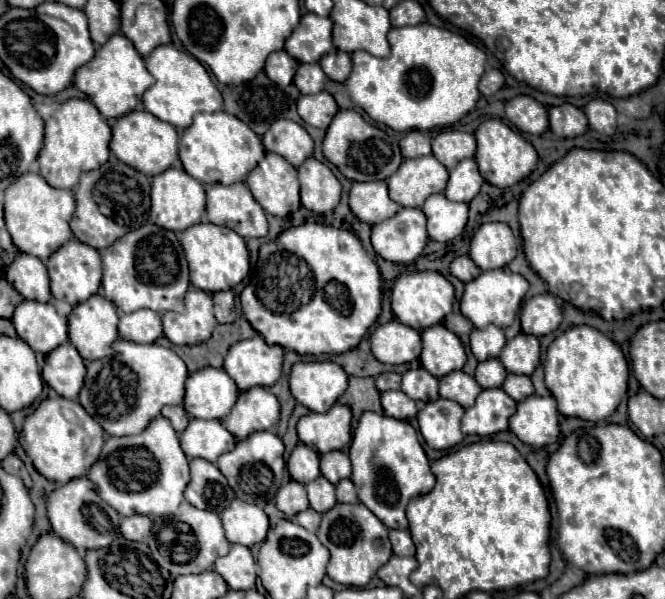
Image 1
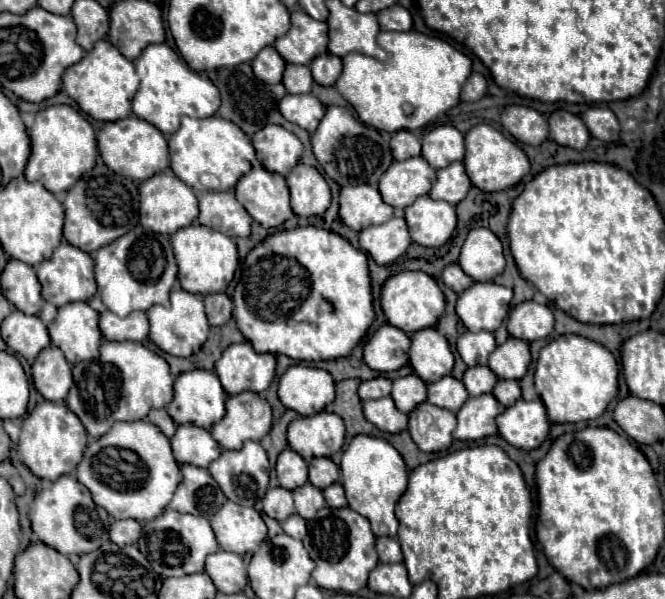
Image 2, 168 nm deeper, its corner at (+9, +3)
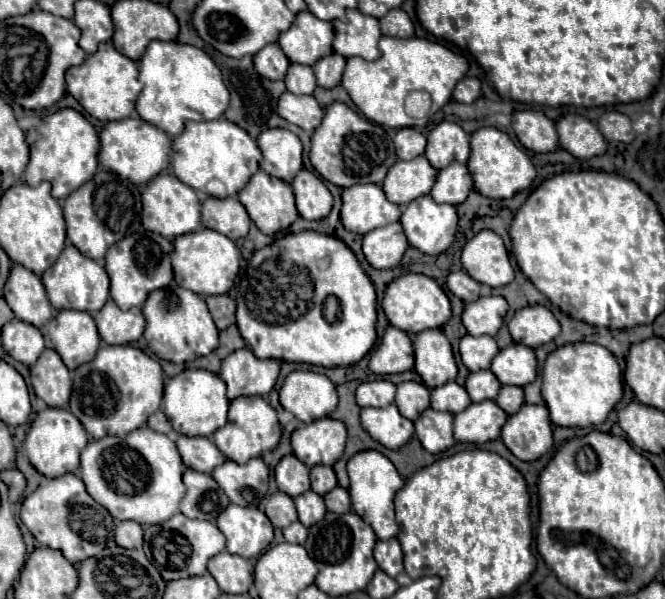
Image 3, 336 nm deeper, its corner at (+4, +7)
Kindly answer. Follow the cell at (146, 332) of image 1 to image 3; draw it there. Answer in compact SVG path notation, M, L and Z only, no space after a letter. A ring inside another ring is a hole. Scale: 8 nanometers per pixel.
M112 299L106 301L106 305L94 315L94 319L102 341L106 341L108 345L134 343L144 335L146 329L146 319L140 307L122 311Z

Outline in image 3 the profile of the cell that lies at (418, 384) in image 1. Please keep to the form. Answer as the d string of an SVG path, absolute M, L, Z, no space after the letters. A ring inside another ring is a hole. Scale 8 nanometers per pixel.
M404 381L398 385L396 405L404 417L414 421L424 409L430 407L430 389L418 381Z

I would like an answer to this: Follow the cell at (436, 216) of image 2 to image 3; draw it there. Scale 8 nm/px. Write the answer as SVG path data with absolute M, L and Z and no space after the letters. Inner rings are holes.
M430 195L414 199L400 217L408 243L428 255L438 255L450 247L458 227L454 205L432 201Z

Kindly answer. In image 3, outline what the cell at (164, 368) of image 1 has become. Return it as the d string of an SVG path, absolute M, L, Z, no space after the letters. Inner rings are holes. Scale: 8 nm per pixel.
M102 345L94 361L74 371L74 391L70 411L80 419L84 429L94 437L126 437L132 429L142 427L156 409L162 407L164 371L158 359L132 345Z

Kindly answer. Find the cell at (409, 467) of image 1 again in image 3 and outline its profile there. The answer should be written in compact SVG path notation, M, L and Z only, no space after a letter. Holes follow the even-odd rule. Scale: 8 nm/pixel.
M366 449L366 451L352 455L348 459L346 469L348 469L348 477L350 477L348 493L352 499L352 509L360 517L364 517L364 521L368 521L372 525L378 539L386 541L386 539L396 537L400 527L398 527L396 515L394 515L394 493L396 493L396 489L400 489L404 485L404 479L398 473L398 469L394 467L394 463L380 451Z

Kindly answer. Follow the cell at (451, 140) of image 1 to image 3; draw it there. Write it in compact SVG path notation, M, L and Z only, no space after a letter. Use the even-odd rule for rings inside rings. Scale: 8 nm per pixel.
M442 121L428 133L424 155L436 169L444 169L452 161L466 163L470 157L470 135L458 123Z

